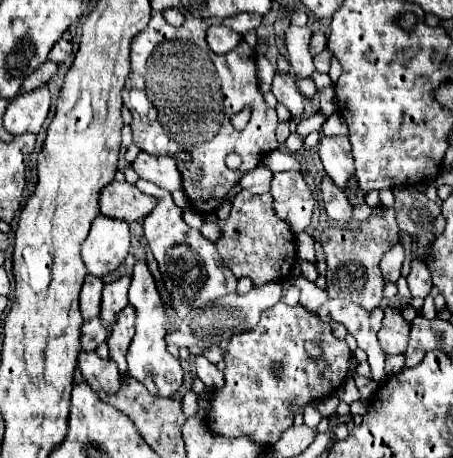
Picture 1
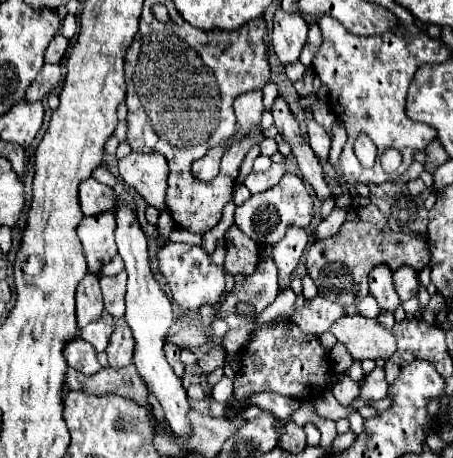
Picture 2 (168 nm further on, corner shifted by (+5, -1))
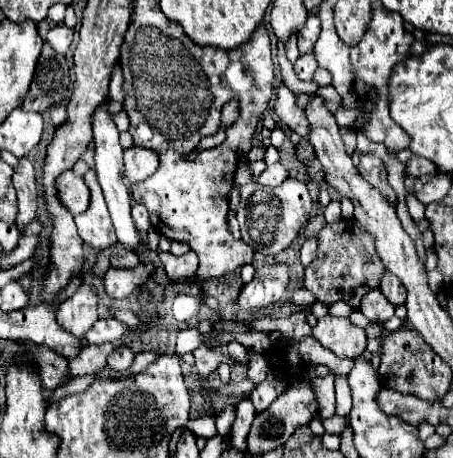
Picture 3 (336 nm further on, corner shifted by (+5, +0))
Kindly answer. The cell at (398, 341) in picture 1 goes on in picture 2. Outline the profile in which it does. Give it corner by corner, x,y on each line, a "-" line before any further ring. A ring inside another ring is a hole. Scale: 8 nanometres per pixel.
343,316
331,326
335,338
349,350
353,360
365,358
389,358
397,344
389,328
383,328
377,320
355,316

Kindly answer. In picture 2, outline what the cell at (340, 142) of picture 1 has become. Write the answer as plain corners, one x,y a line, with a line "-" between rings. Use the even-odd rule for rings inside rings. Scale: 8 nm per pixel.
307,120
307,136
309,136
309,146
313,148
315,156
327,160
329,148
331,148
331,140
329,140
325,130
315,120

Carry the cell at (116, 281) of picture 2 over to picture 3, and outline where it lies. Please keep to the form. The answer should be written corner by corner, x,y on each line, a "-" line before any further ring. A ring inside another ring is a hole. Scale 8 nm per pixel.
139,263
133,269
113,269
113,267
109,267
107,273
103,275
103,289
105,289
109,299
123,301
139,285
143,285
149,279
151,271
153,271
151,265
145,265
145,263

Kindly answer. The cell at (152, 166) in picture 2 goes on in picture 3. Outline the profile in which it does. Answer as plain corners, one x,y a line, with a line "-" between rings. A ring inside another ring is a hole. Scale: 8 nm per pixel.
141,147
125,149
123,157
125,157
125,177
129,183
139,183
147,179
159,167
159,159
155,151
147,151

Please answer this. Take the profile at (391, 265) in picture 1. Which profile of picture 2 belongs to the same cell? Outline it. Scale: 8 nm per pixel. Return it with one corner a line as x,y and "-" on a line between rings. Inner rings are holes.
379,264
375,266
369,274
369,294
379,302
379,308
383,312
395,312
399,306
399,296
393,288
393,272
385,266

